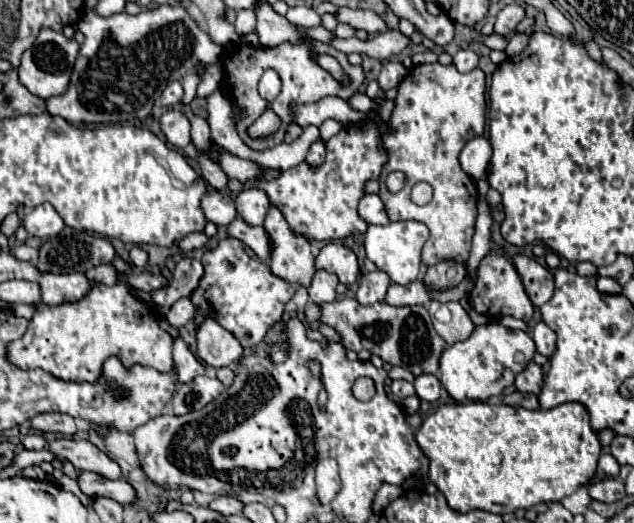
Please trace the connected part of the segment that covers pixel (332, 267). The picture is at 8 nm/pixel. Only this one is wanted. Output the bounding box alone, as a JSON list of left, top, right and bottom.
[315,244,361,284]

